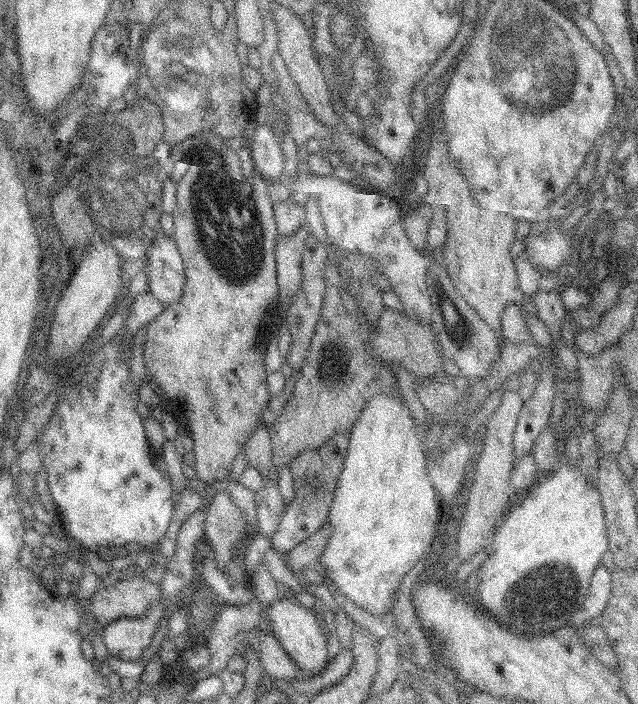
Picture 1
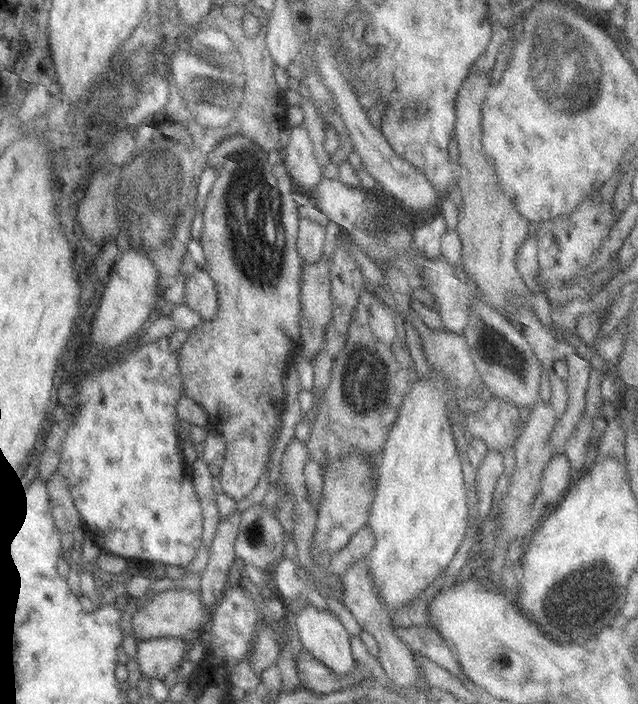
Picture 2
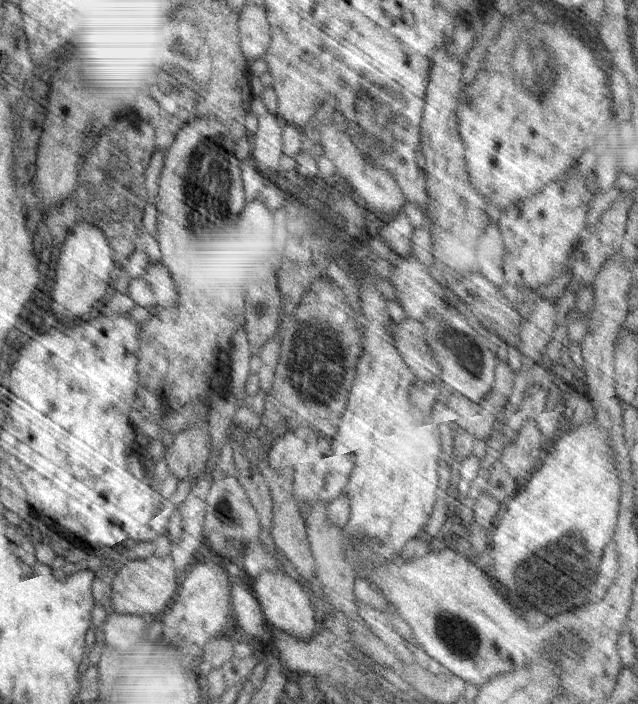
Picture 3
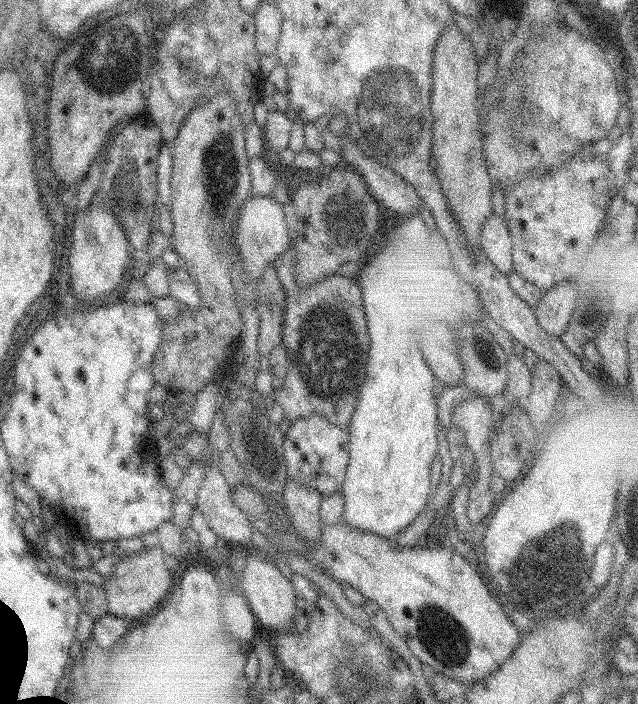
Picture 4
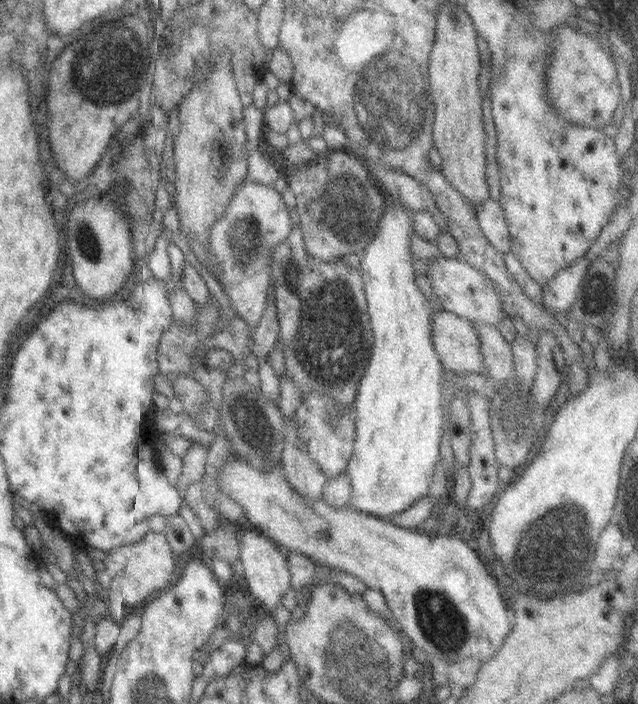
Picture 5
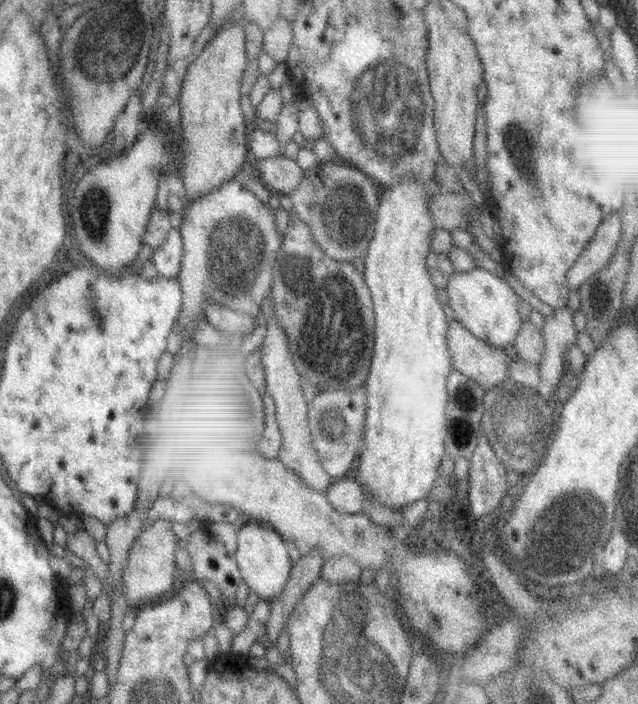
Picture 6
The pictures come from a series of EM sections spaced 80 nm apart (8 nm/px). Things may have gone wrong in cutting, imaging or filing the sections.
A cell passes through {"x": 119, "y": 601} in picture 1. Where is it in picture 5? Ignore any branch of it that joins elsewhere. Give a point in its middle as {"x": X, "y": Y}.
{"x": 142, "y": 570}

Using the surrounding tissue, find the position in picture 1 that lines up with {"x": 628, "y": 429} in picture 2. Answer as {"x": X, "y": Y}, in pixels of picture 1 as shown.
{"x": 599, "y": 417}

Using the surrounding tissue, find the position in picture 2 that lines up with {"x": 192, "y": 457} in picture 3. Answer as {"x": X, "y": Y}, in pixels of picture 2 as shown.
{"x": 245, "y": 472}

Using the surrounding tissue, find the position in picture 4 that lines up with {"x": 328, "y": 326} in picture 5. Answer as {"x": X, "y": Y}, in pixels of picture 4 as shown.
{"x": 327, "y": 336}

